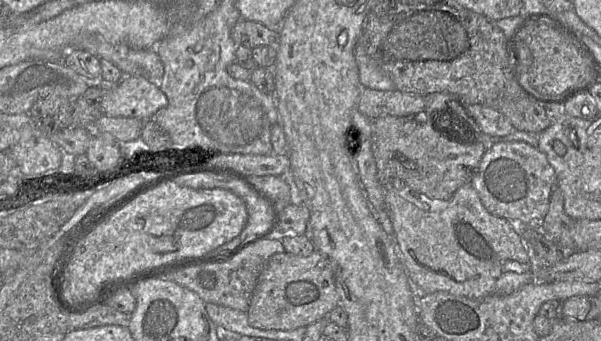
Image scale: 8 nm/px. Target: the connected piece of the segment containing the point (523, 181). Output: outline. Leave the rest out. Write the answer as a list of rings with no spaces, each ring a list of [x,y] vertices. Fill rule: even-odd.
[[[500,142],[487,149],[472,178],[488,212],[516,224],[540,224],[546,216],[550,197],[556,188],[556,173],[538,148],[525,142]]]

